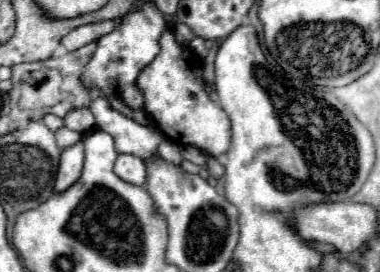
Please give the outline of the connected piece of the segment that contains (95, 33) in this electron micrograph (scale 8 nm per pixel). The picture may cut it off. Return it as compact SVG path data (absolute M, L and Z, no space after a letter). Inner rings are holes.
M118 17L118 19L110 19L110 21L100 21L100 23L90 23L90 25L76 27L74 31L70 31L70 33L62 39L62 45L64 45L68 51L80 49L80 47L84 47L86 43L98 41L102 35L110 33L112 29L116 29L118 23L120 23L120 17Z

